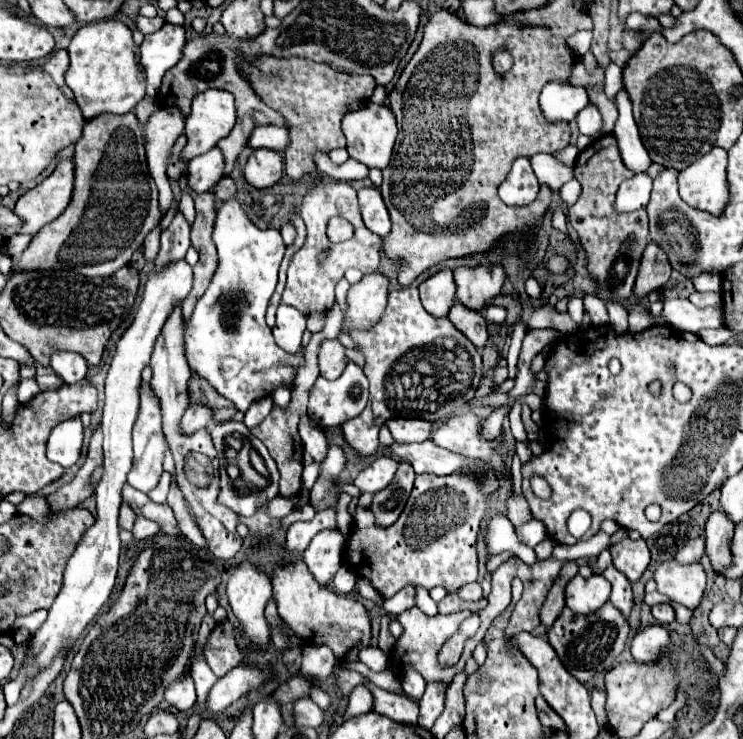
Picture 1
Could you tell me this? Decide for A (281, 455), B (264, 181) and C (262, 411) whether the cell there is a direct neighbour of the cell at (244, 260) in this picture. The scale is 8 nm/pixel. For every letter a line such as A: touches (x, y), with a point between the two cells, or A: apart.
A: touches (299, 368)
B: apart
C: touches (257, 400)

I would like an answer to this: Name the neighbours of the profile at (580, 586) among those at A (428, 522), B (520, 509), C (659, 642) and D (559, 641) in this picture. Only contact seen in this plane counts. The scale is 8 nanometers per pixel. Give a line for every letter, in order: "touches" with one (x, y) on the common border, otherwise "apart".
A: apart
B: apart
C: apart
D: touches (584, 613)

